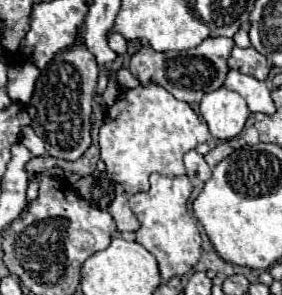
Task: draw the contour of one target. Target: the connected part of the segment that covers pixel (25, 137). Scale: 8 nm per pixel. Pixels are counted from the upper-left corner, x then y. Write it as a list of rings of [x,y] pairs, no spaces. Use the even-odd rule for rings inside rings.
[[[24,126],[22,132],[20,132],[20,142],[34,154],[34,156],[44,156],[46,154],[46,148],[44,148],[44,142],[34,134],[34,130],[30,126]]]

